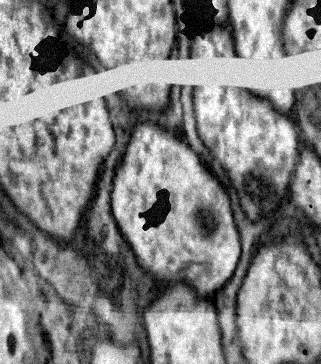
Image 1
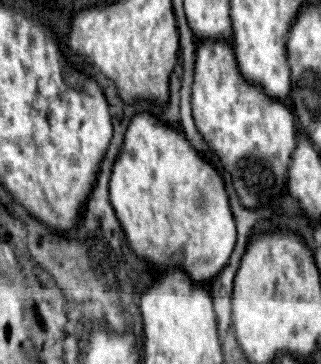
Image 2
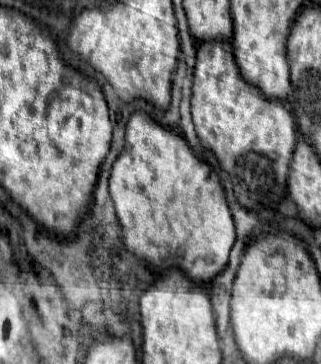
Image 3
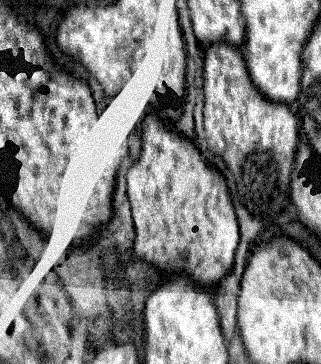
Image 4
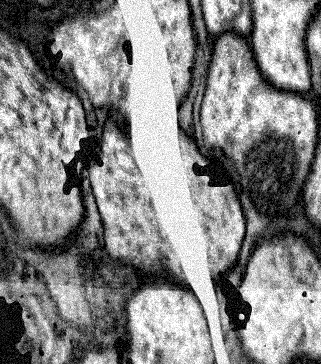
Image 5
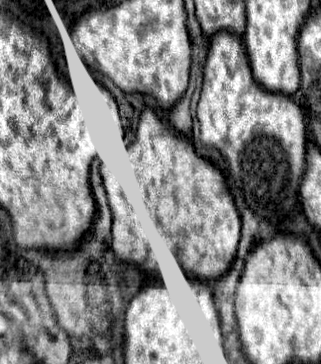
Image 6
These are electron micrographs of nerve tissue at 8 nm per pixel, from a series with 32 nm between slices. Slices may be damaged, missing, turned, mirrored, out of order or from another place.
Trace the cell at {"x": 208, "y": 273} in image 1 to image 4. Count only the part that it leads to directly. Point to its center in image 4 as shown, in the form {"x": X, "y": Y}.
{"x": 184, "y": 220}

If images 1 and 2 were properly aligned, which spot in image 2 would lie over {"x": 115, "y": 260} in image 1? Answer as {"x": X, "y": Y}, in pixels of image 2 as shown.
{"x": 112, "y": 248}

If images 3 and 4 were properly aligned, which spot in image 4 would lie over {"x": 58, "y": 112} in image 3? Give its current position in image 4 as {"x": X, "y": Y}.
{"x": 45, "y": 106}

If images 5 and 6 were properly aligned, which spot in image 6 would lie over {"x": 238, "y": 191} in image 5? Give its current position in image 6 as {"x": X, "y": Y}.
{"x": 233, "y": 191}

